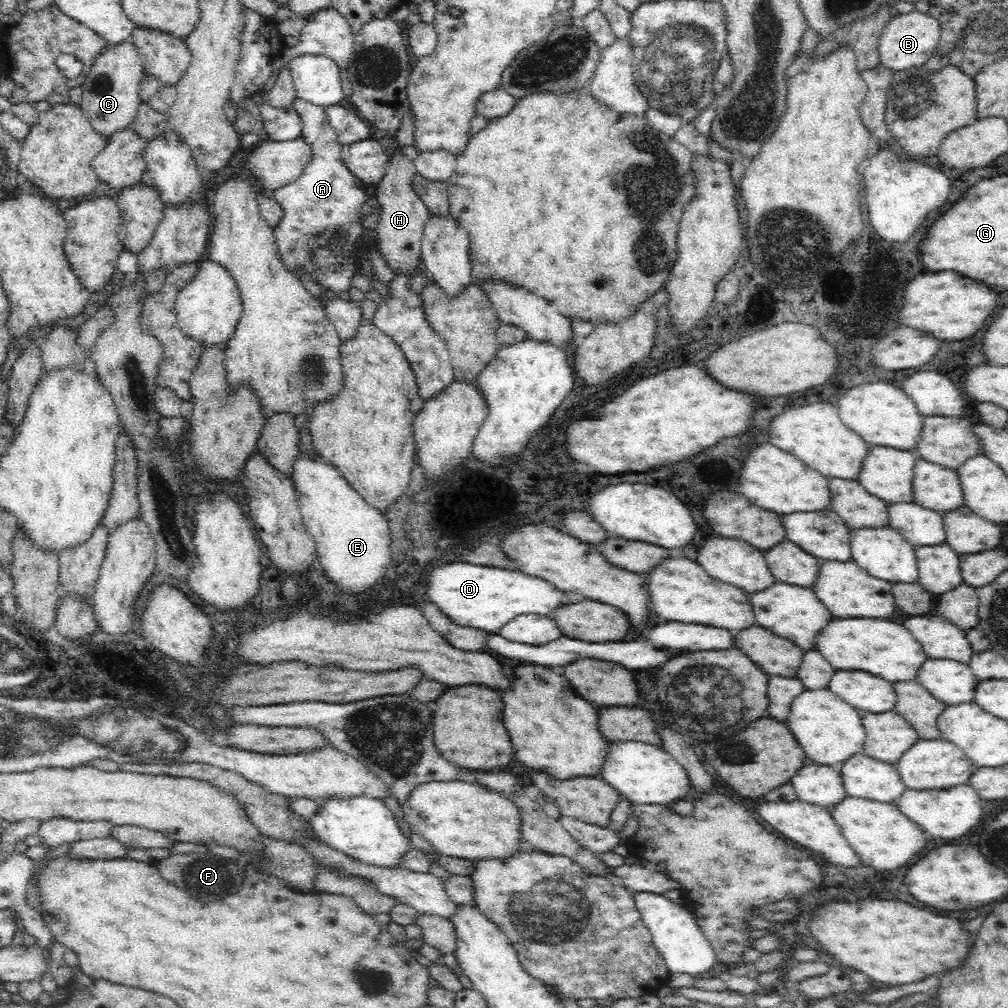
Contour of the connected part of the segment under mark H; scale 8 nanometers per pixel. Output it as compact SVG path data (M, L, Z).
M399 146L391 151L392 154L388 153L385 175L376 188L375 198L380 210L375 239L378 240L378 248L389 268L395 274L403 272L413 277L420 271L417 266L421 262L421 238L430 211L413 186L413 178L417 175L415 164L402 154Z

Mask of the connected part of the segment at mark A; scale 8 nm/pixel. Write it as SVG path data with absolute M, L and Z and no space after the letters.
M298 98L294 100L293 107L301 116L303 122L301 136L311 146L313 157L294 182L289 182L273 192L274 200L277 200L283 208L282 220L273 229L279 255L288 269L294 271L296 268L301 268L310 272L319 285L329 288L332 292L344 292L346 295L351 288L350 276L356 272L358 265L346 262L335 272L320 271L316 268L314 260L314 252L318 250L318 246L310 242L316 242L316 236L320 240L324 232L329 232L330 238L346 234L344 241L340 242L342 246L356 244L358 248L362 248L360 246L364 231L362 222L372 208L369 204L372 197L359 186L357 178L343 163L340 153L342 144L337 141L336 132L324 115L324 108Z

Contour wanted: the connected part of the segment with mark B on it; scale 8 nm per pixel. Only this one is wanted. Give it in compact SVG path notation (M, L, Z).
M914 9L912 12L896 13L884 27L879 38L879 57L881 64L894 72L906 70L912 66L922 66L937 50L940 40L940 21L930 14L922 14Z

